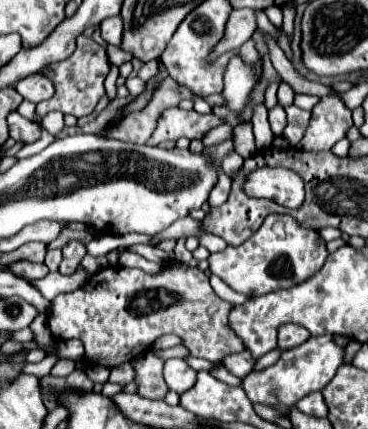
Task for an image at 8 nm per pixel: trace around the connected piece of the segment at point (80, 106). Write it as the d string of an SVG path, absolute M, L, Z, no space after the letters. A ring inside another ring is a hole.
M79 36L75 52L67 60L47 66L45 72L55 86L55 94L47 102L39 102L35 112L39 116L45 116L47 112L59 110L63 114L73 114L75 118L81 118L81 116L91 114L93 108L97 106L97 102L107 94L103 82L105 82L105 76L109 72L109 56L101 44L93 42L87 36Z

